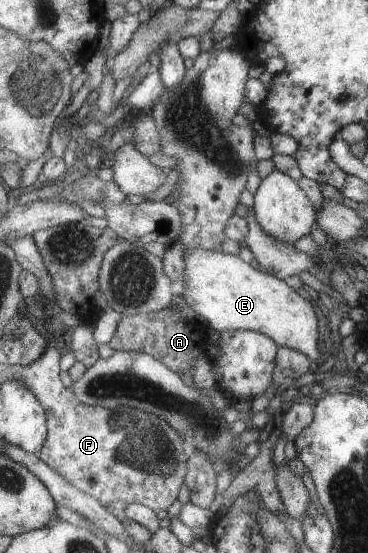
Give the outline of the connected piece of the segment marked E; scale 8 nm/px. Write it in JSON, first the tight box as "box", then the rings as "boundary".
{"box":[179,248,322,362],"boundary":[[[191,248],[191,250],[184,252],[180,259],[180,263],[185,263],[184,280],[179,284],[181,285],[184,282],[184,293],[182,293],[182,296],[188,306],[206,319],[209,327],[212,327],[218,332],[225,332],[225,330],[255,330],[255,332],[263,332],[265,336],[272,338],[279,347],[287,347],[291,348],[291,350],[297,350],[297,352],[303,353],[313,362],[319,360],[319,354],[322,354],[319,350],[321,348],[319,345],[319,330],[321,336],[321,329],[319,329],[319,320],[317,320],[318,316],[316,314],[317,311],[315,310],[316,304],[315,302],[306,300],[303,296],[299,296],[297,290],[293,290],[293,288],[287,286],[284,279],[280,279],[277,275],[269,274],[261,268],[253,268],[250,263],[244,262],[238,256],[226,254],[222,251],[211,252],[210,250],[203,250],[203,248]]]}

